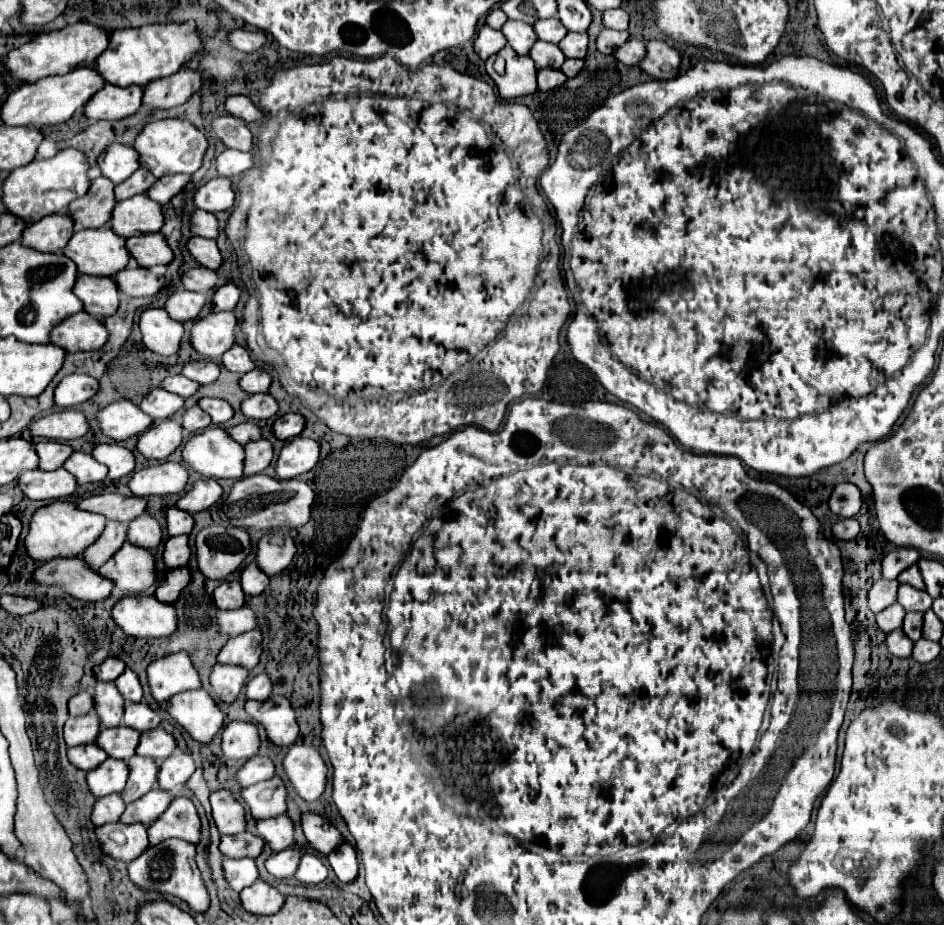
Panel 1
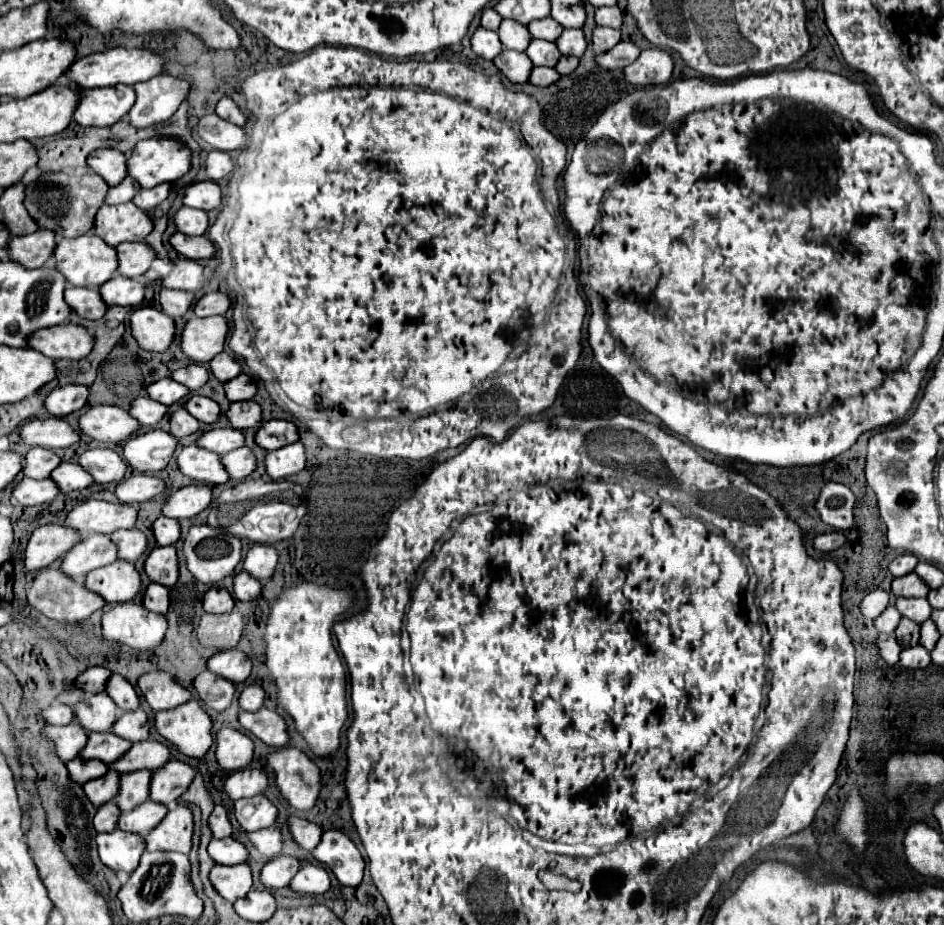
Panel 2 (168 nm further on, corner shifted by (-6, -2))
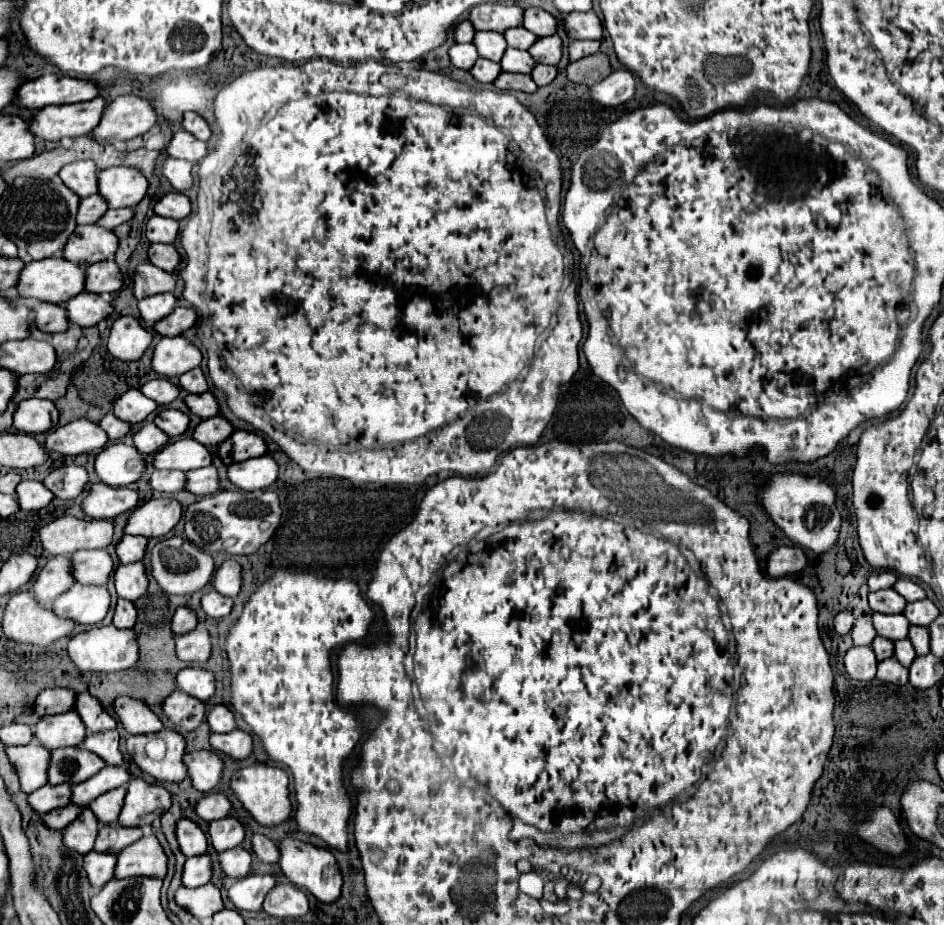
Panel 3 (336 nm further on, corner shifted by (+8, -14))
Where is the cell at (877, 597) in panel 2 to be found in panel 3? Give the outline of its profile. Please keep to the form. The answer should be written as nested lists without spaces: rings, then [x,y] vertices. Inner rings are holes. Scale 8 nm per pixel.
[[[840,611],[840,613],[834,617],[834,631],[836,631],[838,635],[846,635],[846,633],[850,633],[852,623],[854,623],[854,615],[848,613],[848,611]]]

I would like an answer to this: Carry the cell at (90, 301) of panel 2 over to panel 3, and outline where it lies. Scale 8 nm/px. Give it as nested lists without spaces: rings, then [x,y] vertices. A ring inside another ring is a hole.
[[[38,303],[32,309],[32,319],[40,331],[60,333],[68,329],[68,319],[64,315],[64,307],[52,303]]]

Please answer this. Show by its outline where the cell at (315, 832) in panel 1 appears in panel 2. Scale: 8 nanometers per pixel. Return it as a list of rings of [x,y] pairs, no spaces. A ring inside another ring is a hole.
[[[290,817],[288,821],[290,821],[290,831],[302,849],[312,851],[314,847],[318,847],[324,833],[320,825],[310,823],[308,819],[300,819],[300,817]]]

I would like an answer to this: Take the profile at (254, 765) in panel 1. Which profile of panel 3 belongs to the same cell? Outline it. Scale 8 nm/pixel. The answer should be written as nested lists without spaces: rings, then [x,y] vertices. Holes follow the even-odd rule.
[[[208,793],[208,795],[204,795],[198,803],[196,803],[196,807],[194,807],[194,811],[196,811],[196,815],[200,817],[200,819],[204,819],[204,821],[214,821],[214,819],[220,819],[220,817],[226,817],[228,813],[230,813],[230,801],[228,801],[228,797],[226,795],[222,795],[222,793]]]

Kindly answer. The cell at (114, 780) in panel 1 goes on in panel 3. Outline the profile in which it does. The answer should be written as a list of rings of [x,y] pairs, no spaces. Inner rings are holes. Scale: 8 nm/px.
[[[66,805],[66,807],[58,807],[58,809],[52,809],[48,813],[42,815],[42,823],[52,829],[52,831],[62,831],[72,819],[76,819],[76,815],[80,813],[82,809],[80,807],[72,807],[72,805]]]

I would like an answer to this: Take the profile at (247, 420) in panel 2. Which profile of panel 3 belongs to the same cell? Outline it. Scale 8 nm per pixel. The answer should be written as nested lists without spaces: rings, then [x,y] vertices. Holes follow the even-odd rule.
[[[216,415],[216,417],[210,417],[210,419],[202,421],[202,423],[194,429],[192,439],[196,439],[198,443],[202,443],[202,445],[206,445],[206,447],[216,447],[216,445],[220,445],[220,443],[228,437],[228,433],[232,433],[232,431],[234,431],[234,427],[232,427],[224,417]]]

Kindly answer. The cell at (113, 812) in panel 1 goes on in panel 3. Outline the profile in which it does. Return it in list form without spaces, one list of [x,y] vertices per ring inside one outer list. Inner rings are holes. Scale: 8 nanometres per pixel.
[[[84,807],[82,813],[64,827],[62,843],[66,849],[76,853],[88,853],[94,847],[96,835],[98,835],[98,819],[96,815]]]

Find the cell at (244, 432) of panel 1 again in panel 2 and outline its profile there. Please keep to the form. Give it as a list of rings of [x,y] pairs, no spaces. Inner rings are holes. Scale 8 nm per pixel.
[[[232,427],[210,429],[196,443],[200,447],[206,447],[208,451],[214,451],[218,455],[226,455],[226,453],[244,445],[244,433],[240,429],[232,429]]]

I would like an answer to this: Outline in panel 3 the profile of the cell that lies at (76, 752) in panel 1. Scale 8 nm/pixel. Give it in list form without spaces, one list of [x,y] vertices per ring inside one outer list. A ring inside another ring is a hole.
[[[62,783],[62,785],[56,785],[56,787],[44,785],[44,787],[40,787],[40,789],[36,789],[28,795],[28,805],[36,813],[48,813],[56,807],[64,807],[64,805],[68,805],[70,789],[72,787],[68,783]]]

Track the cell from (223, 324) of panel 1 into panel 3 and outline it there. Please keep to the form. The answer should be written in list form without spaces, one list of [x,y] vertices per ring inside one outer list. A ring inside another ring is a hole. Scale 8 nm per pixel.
[[[182,335],[180,337],[162,337],[154,347],[152,369],[158,377],[176,379],[182,373],[198,367],[202,353]]]

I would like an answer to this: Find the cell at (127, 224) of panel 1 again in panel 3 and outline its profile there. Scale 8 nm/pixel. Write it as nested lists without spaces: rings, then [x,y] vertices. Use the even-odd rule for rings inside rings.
[[[78,225],[62,249],[62,257],[82,269],[92,263],[112,259],[118,247],[116,235],[112,231],[96,225]]]

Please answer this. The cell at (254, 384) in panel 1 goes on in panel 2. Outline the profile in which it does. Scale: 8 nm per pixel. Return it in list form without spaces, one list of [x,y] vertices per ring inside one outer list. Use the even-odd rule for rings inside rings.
[[[242,373],[242,375],[234,377],[232,381],[228,381],[228,383],[224,385],[224,389],[226,389],[226,397],[228,397],[230,401],[250,401],[250,399],[254,399],[254,395],[256,395],[258,381],[252,379],[250,375]]]

